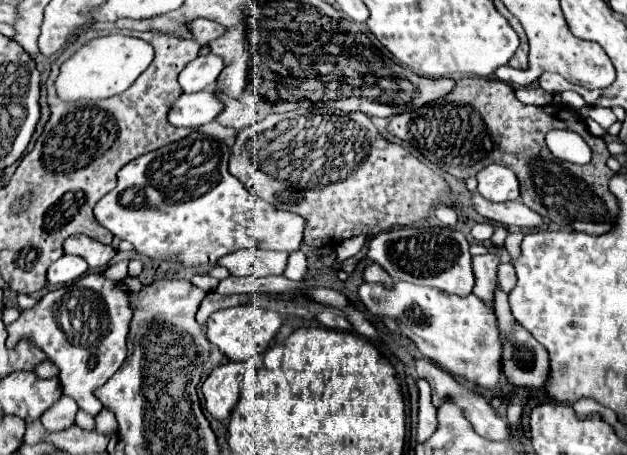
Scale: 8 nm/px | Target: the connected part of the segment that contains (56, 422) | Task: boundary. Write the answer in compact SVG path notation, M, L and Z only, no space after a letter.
M61 396L59 402L55 402L43 416L41 422L45 426L45 430L49 432L65 430L75 423L77 414L77 404L73 402L73 398Z

